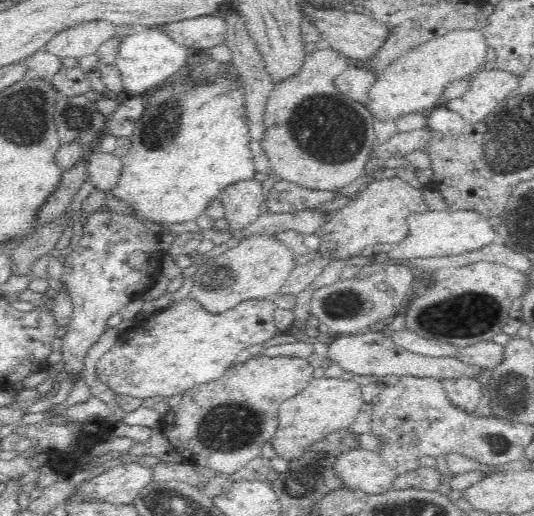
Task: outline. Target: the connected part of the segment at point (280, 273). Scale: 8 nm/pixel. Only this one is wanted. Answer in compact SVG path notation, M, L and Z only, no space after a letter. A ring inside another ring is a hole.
M274 234L274 235L251 235L251 236L243 237L240 240L240 242L238 243L238 245L236 245L236 247L232 247L231 249L229 249L226 252L216 256L215 258L209 259L205 264L203 264L203 263L200 264L199 270L193 276L193 286L191 288L190 297L198 300L198 302L200 302L200 304L202 304L202 306L204 306L204 308L206 308L206 310L208 310L208 311L210 311L212 313L222 313L222 312L228 311L229 309L232 309L235 305L238 305L241 301L246 301L246 300L251 300L251 299L272 298L276 293L278 293L278 291L280 291L280 288L285 284L285 281L289 278L289 275L291 274L291 271L296 266L297 262L295 260L295 257L296 257L296 254L294 252L292 252L292 250L290 250L290 248L288 248L288 246L286 246L286 244L282 243L282 241L280 241L280 238L276 238L276 234ZM212 267L224 267L224 269L230 269L230 277L228 277L228 279L226 279L226 281L224 281L224 285L226 285L226 287L214 287L214 289L212 289L212 287L210 287L210 283L212 283L212 279L210 279L210 277L212 277L212 275L214 275L214 273L212 273Z

